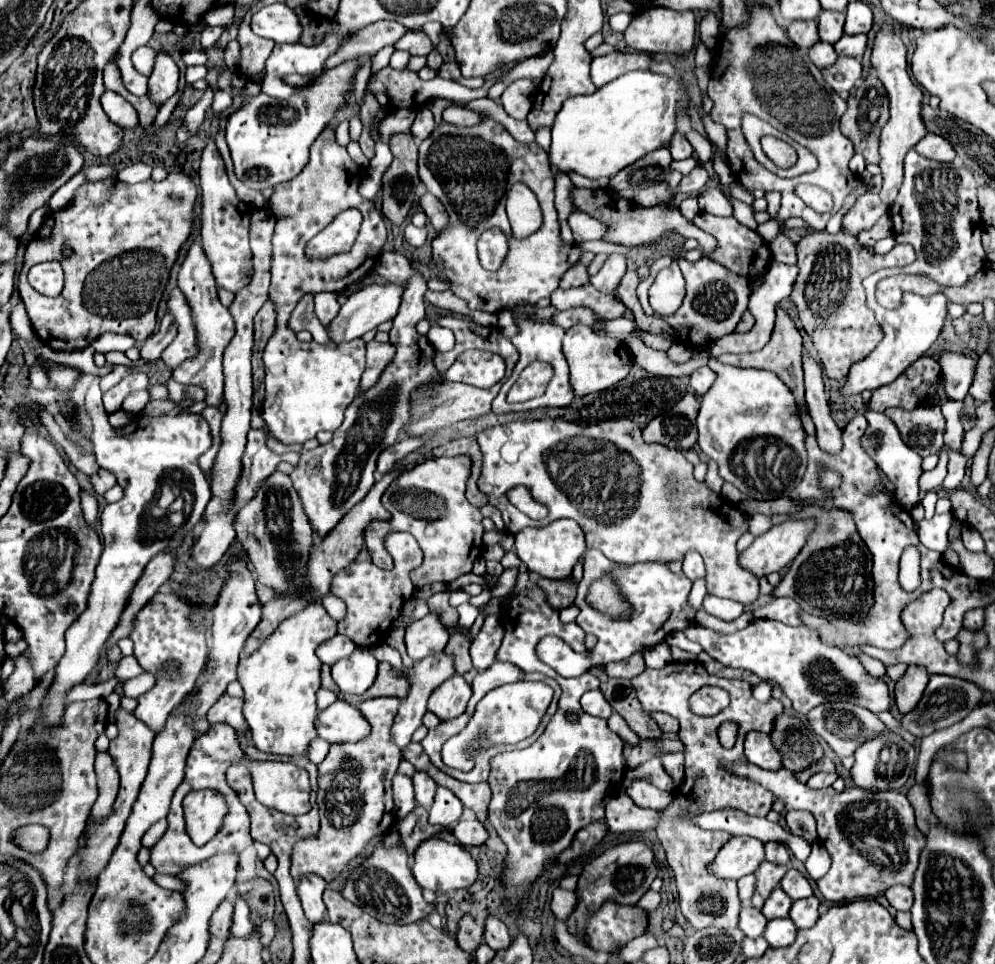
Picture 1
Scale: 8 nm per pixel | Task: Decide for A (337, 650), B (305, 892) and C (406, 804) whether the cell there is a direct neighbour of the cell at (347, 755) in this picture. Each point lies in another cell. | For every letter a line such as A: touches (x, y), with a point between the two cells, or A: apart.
A: apart
B: touches (314, 873)
C: touches (393, 795)

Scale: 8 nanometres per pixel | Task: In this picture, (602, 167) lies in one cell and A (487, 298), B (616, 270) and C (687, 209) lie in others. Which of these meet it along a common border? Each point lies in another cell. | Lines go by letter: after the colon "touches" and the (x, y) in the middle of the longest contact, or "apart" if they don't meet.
A: touches (549, 163)
B: apart
C: apart

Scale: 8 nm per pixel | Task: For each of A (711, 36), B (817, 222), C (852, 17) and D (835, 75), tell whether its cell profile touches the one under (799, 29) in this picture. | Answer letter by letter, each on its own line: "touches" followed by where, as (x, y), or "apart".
A: apart
B: touches (791, 40)
C: apart
D: apart

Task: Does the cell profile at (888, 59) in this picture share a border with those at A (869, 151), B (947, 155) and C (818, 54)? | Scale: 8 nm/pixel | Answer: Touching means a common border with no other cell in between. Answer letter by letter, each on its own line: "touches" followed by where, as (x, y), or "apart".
A: touches (888, 113)
B: touches (920, 140)
C: apart

